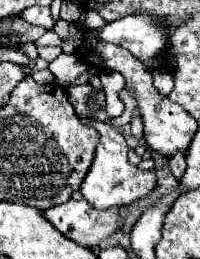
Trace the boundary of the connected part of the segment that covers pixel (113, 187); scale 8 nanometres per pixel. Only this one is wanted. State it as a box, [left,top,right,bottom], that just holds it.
[80,119,156,209]

